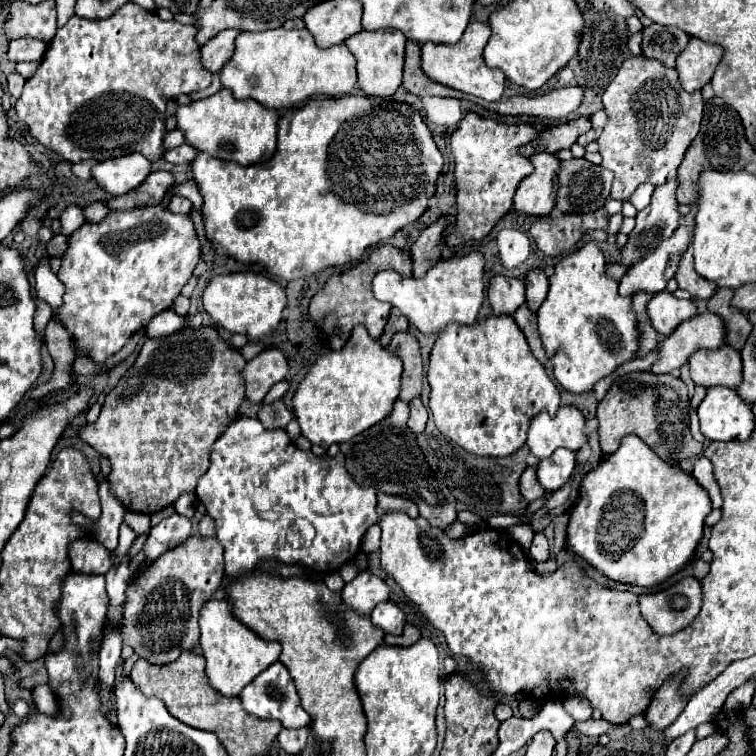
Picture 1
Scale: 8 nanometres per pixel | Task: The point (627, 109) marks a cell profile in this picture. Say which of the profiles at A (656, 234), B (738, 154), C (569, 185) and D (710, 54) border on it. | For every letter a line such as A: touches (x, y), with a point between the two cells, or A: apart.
A: touches (665, 182)
B: touches (691, 140)
C: touches (612, 179)
D: touches (682, 85)

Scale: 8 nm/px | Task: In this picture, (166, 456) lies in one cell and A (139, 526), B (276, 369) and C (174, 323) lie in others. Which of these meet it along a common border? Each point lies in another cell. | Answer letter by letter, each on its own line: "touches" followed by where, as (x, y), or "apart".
A: touches (138, 512)
B: touches (244, 381)
C: touches (169, 336)

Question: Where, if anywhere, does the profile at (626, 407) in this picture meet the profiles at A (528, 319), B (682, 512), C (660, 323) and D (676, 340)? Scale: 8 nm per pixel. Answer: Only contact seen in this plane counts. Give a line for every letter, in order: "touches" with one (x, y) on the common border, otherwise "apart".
A: apart
B: touches (647, 445)
C: apart
D: touches (659, 373)

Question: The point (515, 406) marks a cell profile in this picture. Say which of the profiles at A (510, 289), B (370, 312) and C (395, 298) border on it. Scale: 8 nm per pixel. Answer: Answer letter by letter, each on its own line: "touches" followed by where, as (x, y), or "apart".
A: touches (501, 314)
B: apart
C: touches (458, 324)

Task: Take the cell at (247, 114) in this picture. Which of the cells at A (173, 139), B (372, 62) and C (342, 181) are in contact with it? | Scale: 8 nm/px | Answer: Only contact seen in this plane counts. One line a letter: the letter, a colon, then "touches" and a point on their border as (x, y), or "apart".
A: touches (181, 132)
B: apart
C: touches (249, 164)

